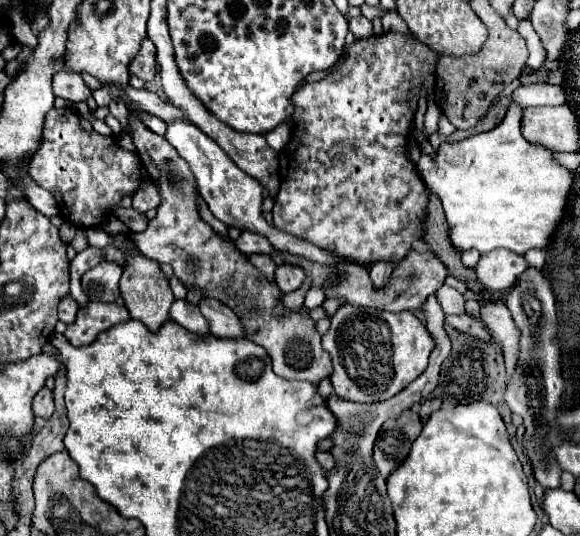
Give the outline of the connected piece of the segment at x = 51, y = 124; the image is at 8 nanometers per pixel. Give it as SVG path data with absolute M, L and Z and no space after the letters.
M52 108L44 126L44 140L30 162L30 176L38 186L54 194L62 218L80 228L92 228L104 222L108 208L136 192L140 184L140 160L136 154L122 150L116 138L86 132L72 108Z

